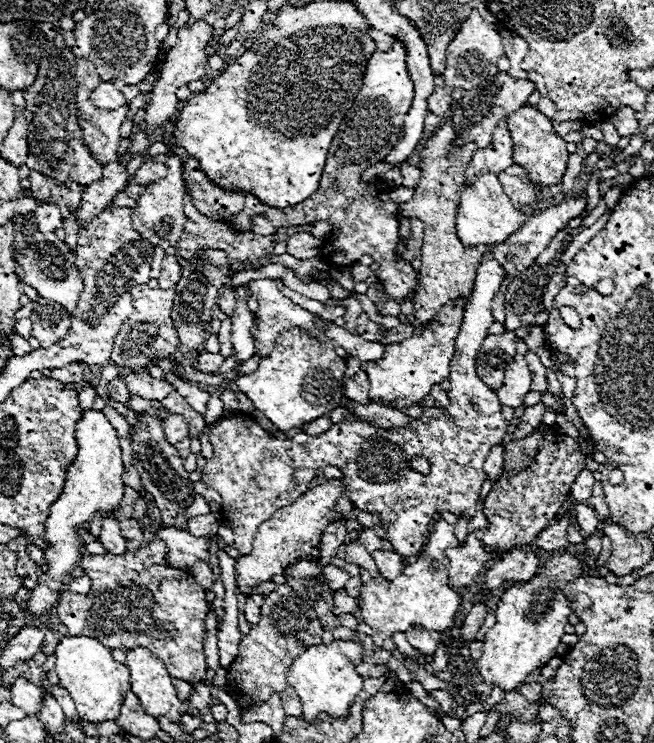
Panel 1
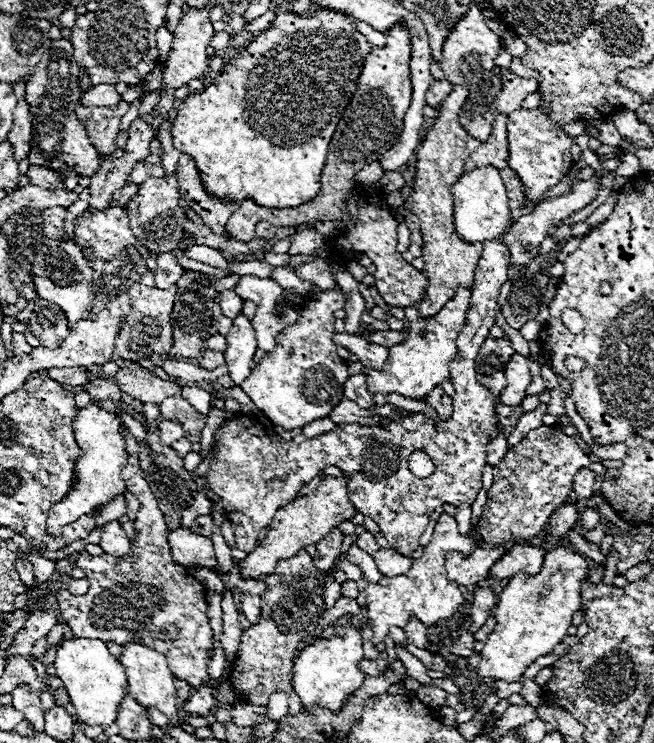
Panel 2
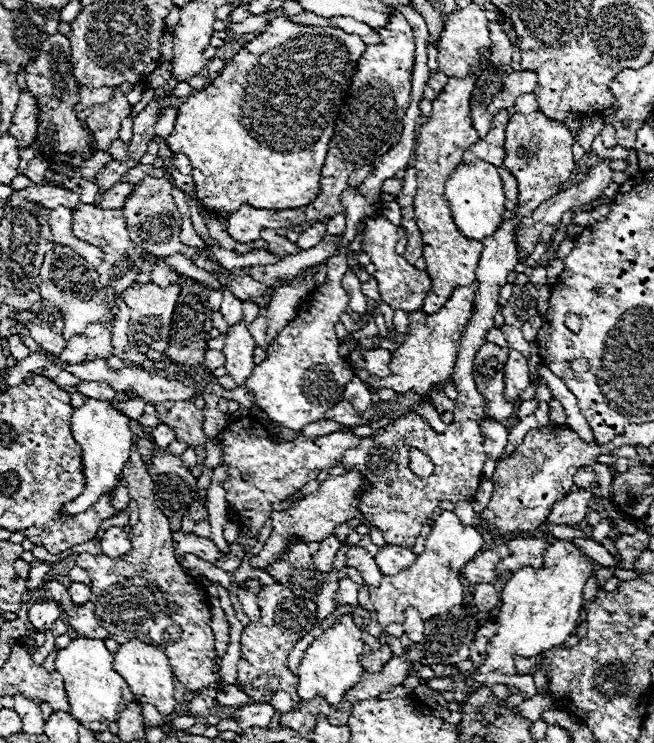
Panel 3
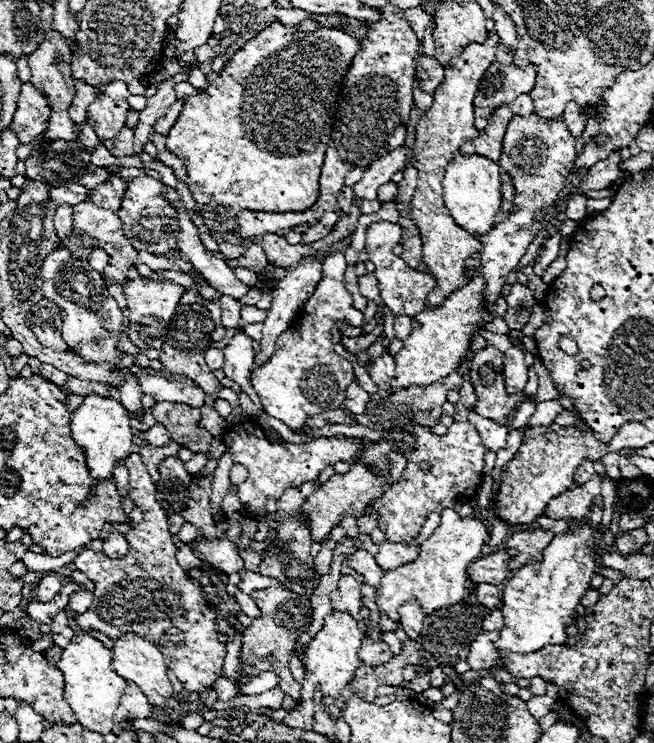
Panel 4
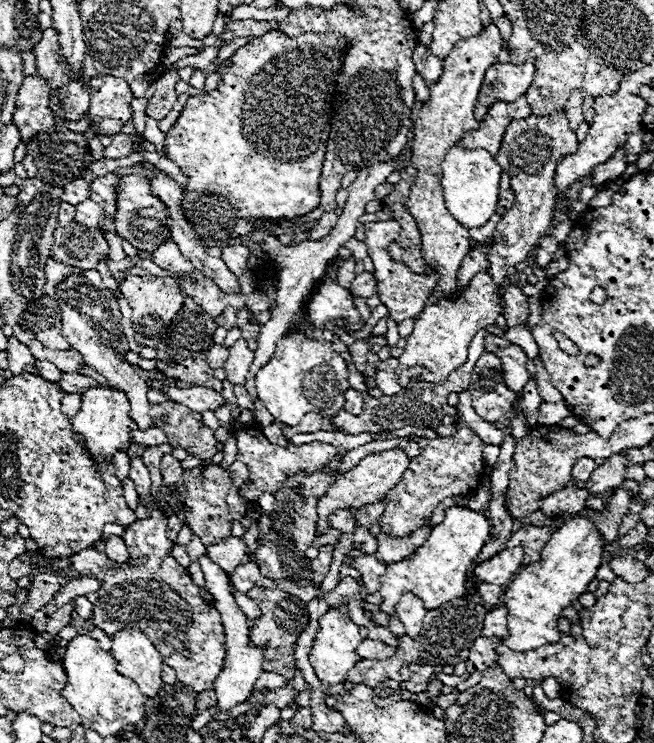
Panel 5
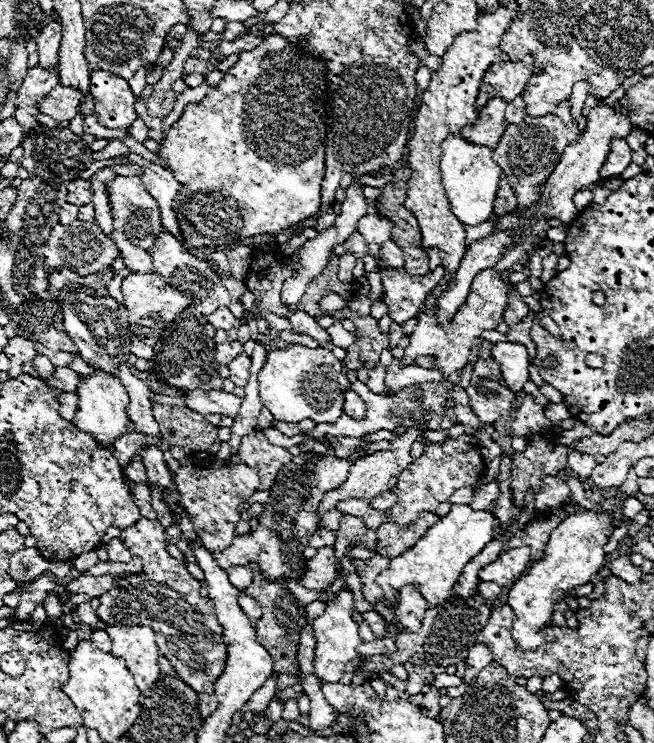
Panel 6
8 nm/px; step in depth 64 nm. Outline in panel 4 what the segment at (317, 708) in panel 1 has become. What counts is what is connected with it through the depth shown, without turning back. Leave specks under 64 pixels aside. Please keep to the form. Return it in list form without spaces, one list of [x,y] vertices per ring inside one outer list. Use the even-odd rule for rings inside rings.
[[[334,610],[330,616],[326,616],[322,630],[312,638],[304,654],[304,684],[300,690],[301,700],[312,699],[314,690],[320,690],[324,696],[330,698],[340,698],[340,692],[352,682],[356,668],[362,666],[362,660],[358,658],[358,648],[362,644],[362,638],[366,638],[366,634],[358,628],[356,620],[348,612]]]

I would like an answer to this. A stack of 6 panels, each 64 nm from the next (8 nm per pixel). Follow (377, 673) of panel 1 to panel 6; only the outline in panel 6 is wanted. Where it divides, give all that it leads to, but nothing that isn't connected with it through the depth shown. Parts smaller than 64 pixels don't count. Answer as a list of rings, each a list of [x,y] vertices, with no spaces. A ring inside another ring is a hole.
[[[382,638],[382,640],[372,640],[372,642],[362,642],[358,648],[360,656],[386,656],[396,652],[396,644],[392,638]]]

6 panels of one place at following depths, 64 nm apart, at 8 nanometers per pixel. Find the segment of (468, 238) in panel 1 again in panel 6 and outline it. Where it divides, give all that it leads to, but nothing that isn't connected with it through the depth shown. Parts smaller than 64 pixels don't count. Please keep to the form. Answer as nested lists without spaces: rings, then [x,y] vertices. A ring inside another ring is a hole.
[[[452,136],[442,144],[442,184],[454,216],[464,226],[478,226],[494,216],[494,200],[502,176],[500,166],[492,160],[492,150],[486,146],[468,144],[460,136]]]

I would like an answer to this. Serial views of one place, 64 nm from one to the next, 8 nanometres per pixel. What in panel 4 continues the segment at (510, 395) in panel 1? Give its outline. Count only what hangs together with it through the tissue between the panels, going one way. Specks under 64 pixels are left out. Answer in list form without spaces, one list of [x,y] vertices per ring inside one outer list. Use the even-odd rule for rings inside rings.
[[[510,348],[504,352],[504,384],[508,394],[518,394],[528,382],[528,366],[524,362],[524,352],[520,348]]]

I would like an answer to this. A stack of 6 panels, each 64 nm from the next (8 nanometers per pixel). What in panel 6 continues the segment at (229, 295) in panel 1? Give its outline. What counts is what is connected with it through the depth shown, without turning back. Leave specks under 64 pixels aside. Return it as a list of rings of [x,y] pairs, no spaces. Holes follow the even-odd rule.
[[[218,308],[214,314],[208,316],[208,322],[214,328],[222,328],[222,330],[232,330],[236,326],[236,318],[230,312],[230,308]]]

